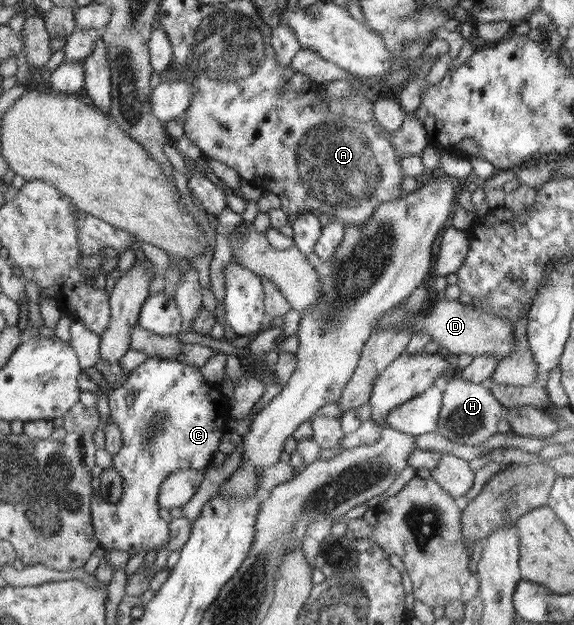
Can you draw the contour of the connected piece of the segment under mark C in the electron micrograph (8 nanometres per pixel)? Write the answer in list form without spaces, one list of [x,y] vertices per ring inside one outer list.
[[[147,358],[143,363],[140,363],[134,370],[128,373],[128,378],[126,382],[119,388],[113,389],[113,391],[108,396],[108,402],[110,407],[110,415],[115,422],[115,425],[120,429],[123,445],[121,449],[116,453],[112,454],[113,457],[113,466],[112,468],[115,471],[119,472],[119,475],[123,477],[122,479],[122,488],[123,493],[119,498],[117,503],[107,503],[101,497],[100,491],[94,491],[94,495],[91,498],[91,518],[93,530],[95,530],[95,538],[99,540],[99,546],[101,549],[107,550],[108,552],[113,551],[127,551],[127,553],[135,556],[139,552],[149,550],[157,550],[157,553],[160,553],[161,550],[165,549],[169,540],[169,528],[168,523],[166,523],[159,516],[159,505],[158,505],[158,491],[163,483],[163,480],[166,479],[170,473],[173,473],[177,470],[192,469],[192,470],[206,470],[210,465],[212,465],[212,459],[214,453],[218,450],[221,437],[227,431],[227,421],[230,416],[230,401],[222,394],[219,386],[208,384],[203,380],[203,374],[201,370],[195,366],[188,366],[183,364],[183,362],[167,359],[157,359],[157,358]]]

